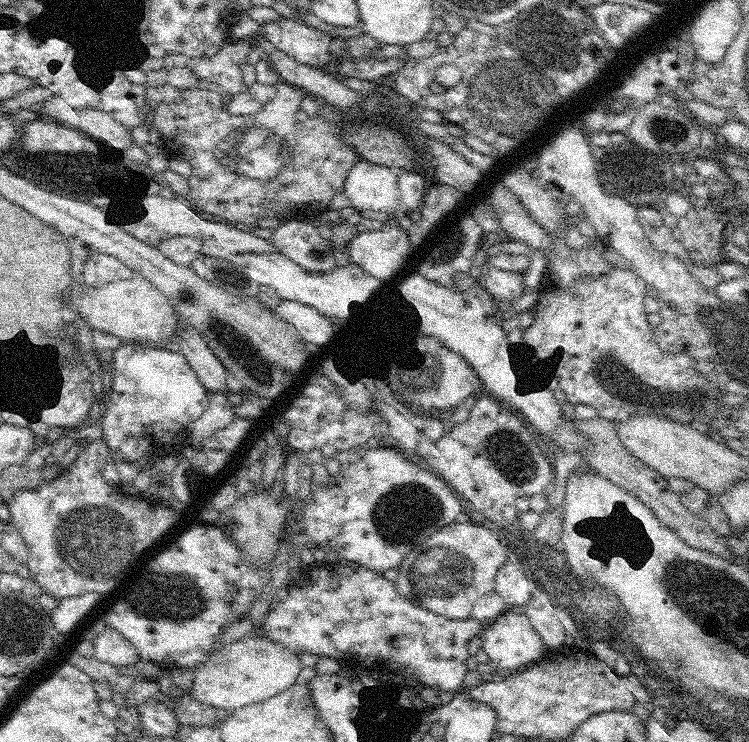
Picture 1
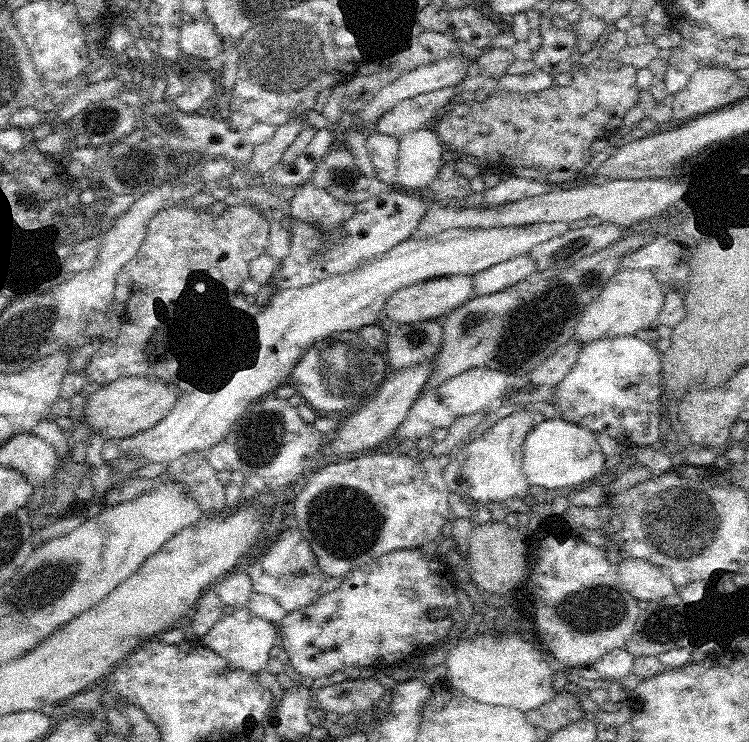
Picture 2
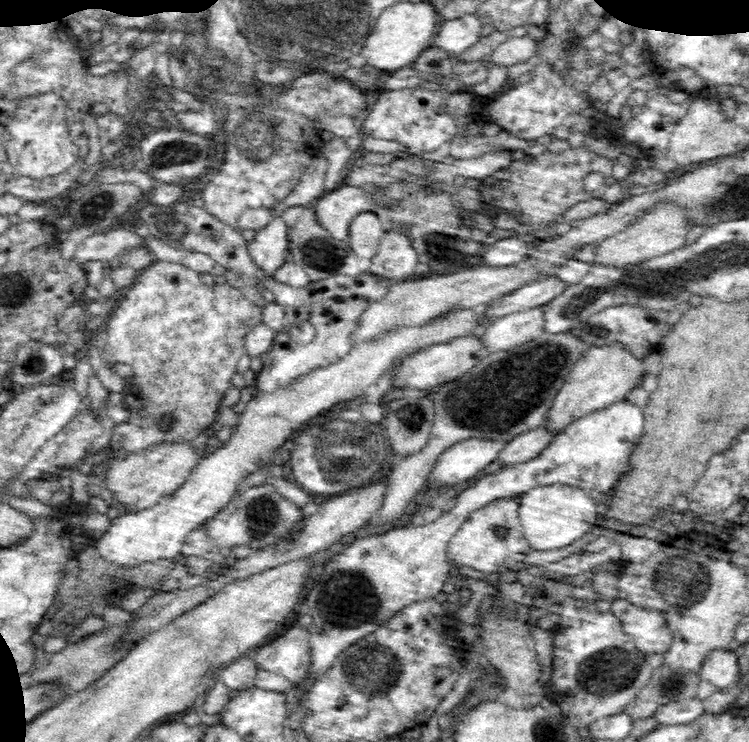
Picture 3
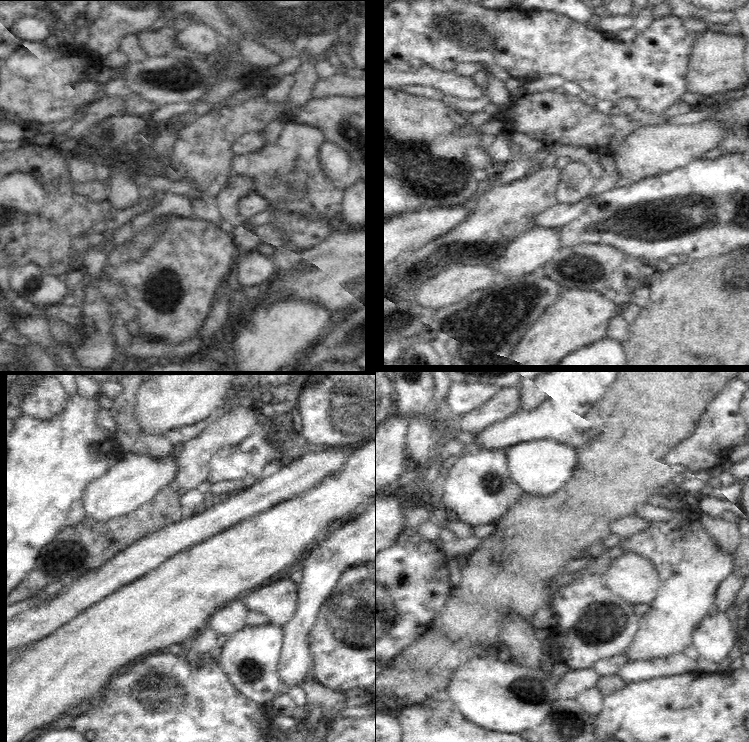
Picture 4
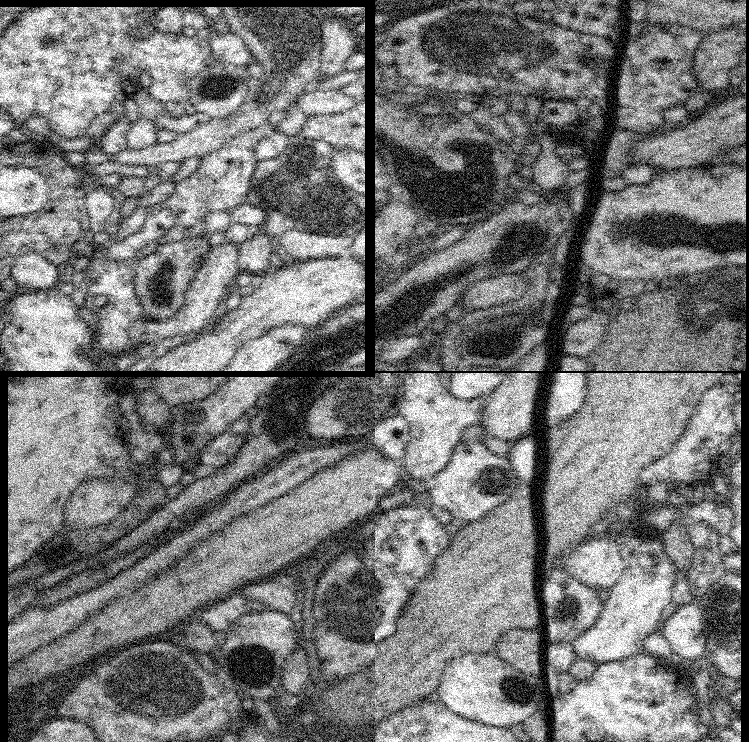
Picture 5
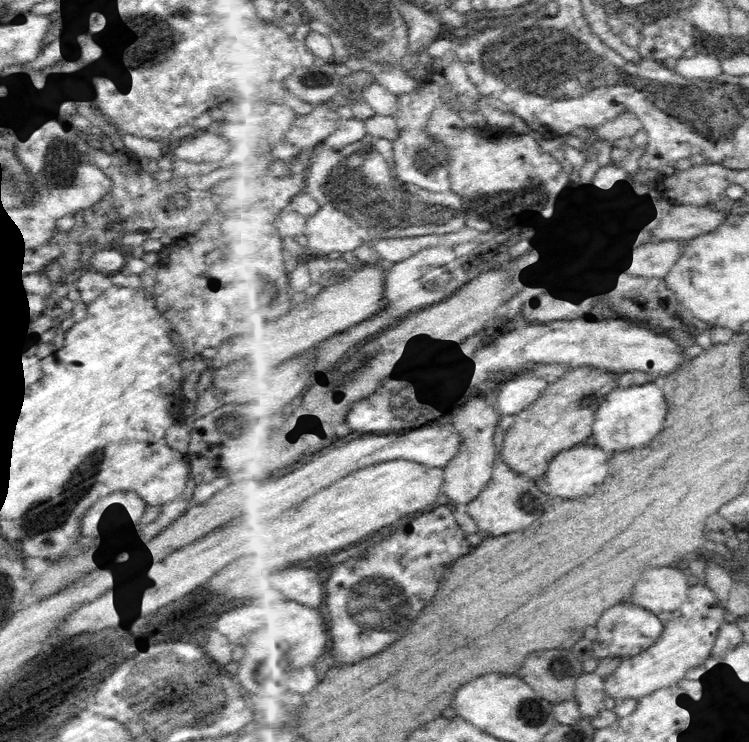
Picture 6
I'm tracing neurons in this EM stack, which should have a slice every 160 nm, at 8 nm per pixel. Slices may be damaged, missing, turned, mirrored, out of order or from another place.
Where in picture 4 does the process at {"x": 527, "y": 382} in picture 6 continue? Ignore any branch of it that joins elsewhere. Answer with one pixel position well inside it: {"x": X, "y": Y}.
{"x": 463, "y": 397}

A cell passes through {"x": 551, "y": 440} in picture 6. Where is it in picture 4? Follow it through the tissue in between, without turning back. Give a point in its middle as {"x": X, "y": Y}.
{"x": 579, "y": 317}

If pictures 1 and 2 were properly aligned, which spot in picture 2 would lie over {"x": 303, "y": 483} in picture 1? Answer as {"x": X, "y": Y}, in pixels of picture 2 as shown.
{"x": 441, "y": 493}

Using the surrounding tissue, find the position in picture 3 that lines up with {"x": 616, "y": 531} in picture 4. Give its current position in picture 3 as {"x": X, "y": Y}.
{"x": 626, "y": 574}

